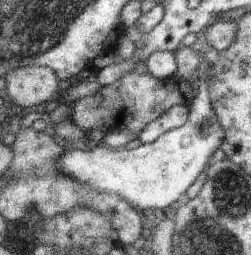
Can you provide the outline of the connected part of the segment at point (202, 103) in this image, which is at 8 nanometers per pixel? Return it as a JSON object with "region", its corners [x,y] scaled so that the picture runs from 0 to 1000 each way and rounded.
{"region":[[[805,318],[789,369],[757,412],[753,459],[733,494],[653,518],[645,533],[602,557],[578,549],[566,569],[534,584],[434,580],[390,561],[378,580],[351,580],[351,588],[255,588],[255,604],[231,627],[231,667],[255,690],[271,690],[319,722],[359,729],[359,745],[470,761],[470,769],[498,776],[518,808],[550,816],[550,824],[598,820],[637,839],[665,808],[693,800],[773,722],[773,710],[801,690],[805,667],[821,663],[841,627],[876,608],[884,557],[892,557],[892,510],[884,510],[876,475],[853,439],[825,329]]]}

